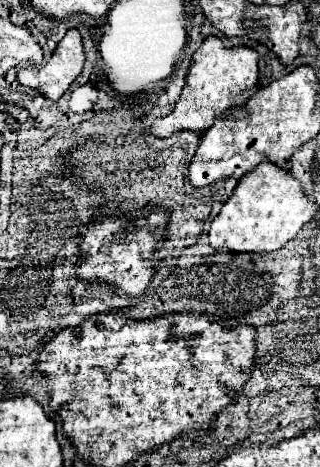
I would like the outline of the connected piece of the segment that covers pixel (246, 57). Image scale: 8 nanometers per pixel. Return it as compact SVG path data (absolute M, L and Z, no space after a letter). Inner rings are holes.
M207 36L193 54L193 62L185 76L185 86L175 110L165 118L155 120L151 130L157 136L171 136L175 130L205 132L213 124L215 116L227 112L233 106L243 106L253 96L257 90L257 78L259 54L251 46L225 48L219 36Z

